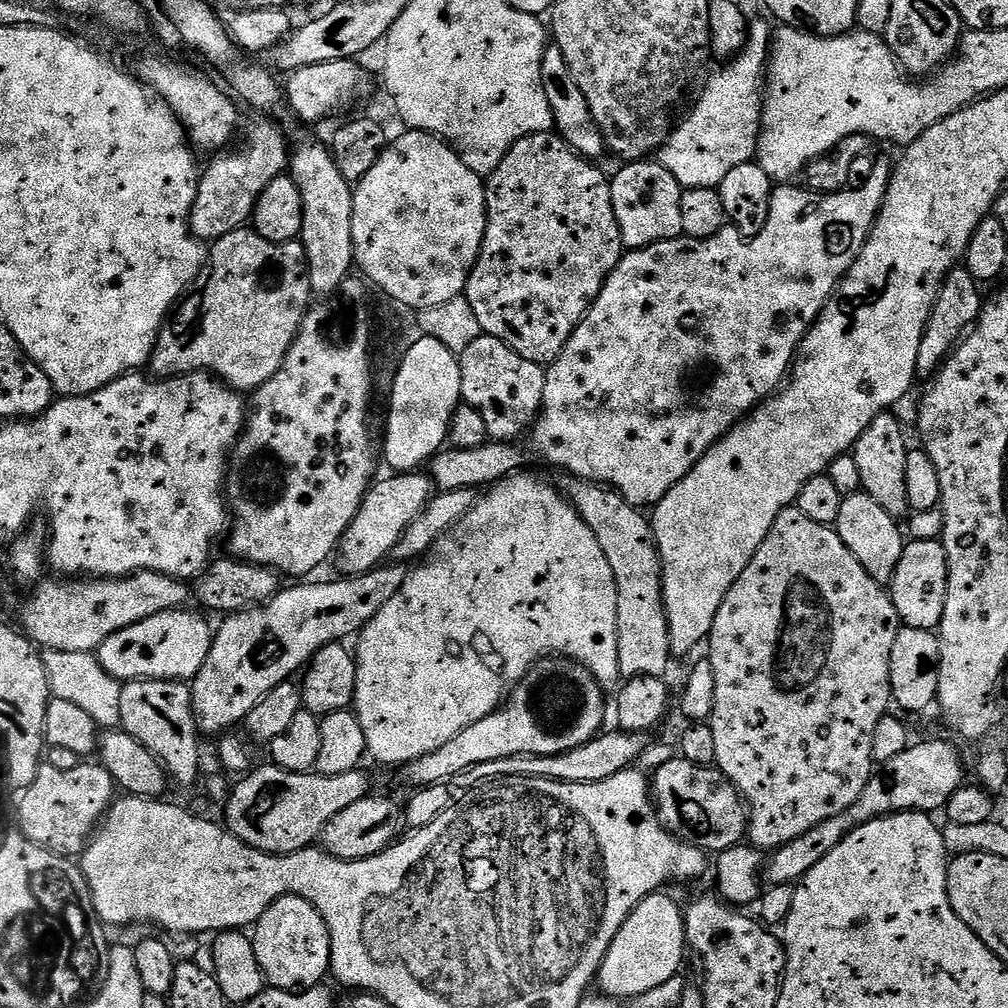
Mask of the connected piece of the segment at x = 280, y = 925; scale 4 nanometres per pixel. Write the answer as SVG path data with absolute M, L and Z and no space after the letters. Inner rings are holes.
M278 898L278 902L271 904L262 918L256 921L250 939L254 946L254 958L258 958L258 966L271 987L283 992L305 992L325 983L324 976L326 980L332 966L330 930L326 930L322 914L318 914L306 898Z

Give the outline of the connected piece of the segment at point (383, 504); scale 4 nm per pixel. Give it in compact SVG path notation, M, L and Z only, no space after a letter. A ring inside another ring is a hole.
M388 474L385 480L377 479L369 488L364 500L360 503L358 514L354 514L350 526L345 530L338 545L338 556L341 556L342 559L360 560L355 568L357 573L371 572L381 562L387 561L398 538L402 538L406 526L410 526L410 522L414 522L414 518L418 518L418 514L424 511L428 501L432 499L434 495L433 481L427 475L424 475L425 477L420 475L424 474Z

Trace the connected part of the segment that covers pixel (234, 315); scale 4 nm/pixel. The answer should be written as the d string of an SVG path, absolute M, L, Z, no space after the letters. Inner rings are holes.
M251 227L234 230L207 249L196 281L164 321L152 351L151 375L171 378L186 376L190 372L206 372L223 380L234 392L251 394L278 374L294 338L300 332L312 299L308 263L304 245L299 240L275 244L262 238Z

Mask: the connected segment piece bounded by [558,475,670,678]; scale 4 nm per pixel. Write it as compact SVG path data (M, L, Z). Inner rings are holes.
M565 475L563 479L558 484L559 491L598 540L598 546L602 548L602 554L606 554L606 562L614 574L621 677L663 677L670 661L668 620L664 617L664 595L660 591L660 552L656 548L656 539L652 537L649 517L641 509L625 502L619 492L605 485L580 480L577 476Z

